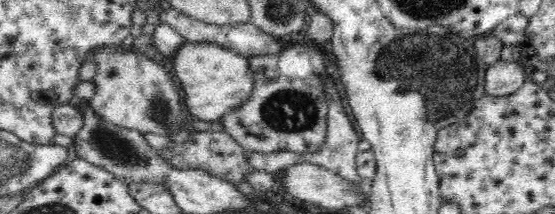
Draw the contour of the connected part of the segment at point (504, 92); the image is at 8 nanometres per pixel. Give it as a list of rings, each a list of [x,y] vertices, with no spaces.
[[[498,60],[488,66],[485,90],[494,97],[508,96],[518,91],[527,79],[519,62]]]

